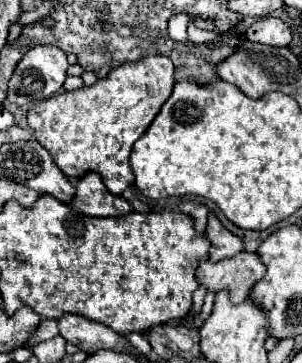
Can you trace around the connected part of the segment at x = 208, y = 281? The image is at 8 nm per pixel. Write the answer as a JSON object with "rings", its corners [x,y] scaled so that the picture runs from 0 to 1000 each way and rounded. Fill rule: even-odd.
{"rings":[[[798,691],[791,702],[738,713],[725,725],[672,719],[652,741],[652,769],[699,807],[758,802],[765,835],[791,840],[805,824],[818,824],[838,780],[858,774],[871,752],[877,730],[864,725],[858,702]]]}

